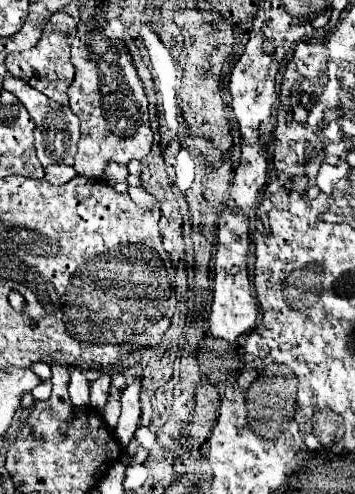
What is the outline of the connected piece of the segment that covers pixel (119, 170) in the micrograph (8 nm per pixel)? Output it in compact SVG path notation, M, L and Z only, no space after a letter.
M109 162L107 168L105 168L103 180L105 180L107 184L115 184L115 182L125 182L127 176L129 176L129 172L127 172L126 165L117 162Z

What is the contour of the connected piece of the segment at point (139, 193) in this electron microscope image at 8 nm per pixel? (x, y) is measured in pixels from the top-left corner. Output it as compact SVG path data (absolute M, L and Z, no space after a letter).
M129 188L127 192L129 192L129 196L133 198L133 202L135 202L137 206L141 206L141 208L151 210L151 208L155 208L155 206L159 204L159 200L157 200L155 196L151 196L145 188Z

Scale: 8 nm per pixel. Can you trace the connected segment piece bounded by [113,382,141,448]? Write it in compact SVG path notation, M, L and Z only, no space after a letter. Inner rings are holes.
M139 382L127 384L127 388L121 392L121 416L119 416L119 426L115 428L113 436L119 438L121 448L127 448L129 440L133 438L133 432L139 426Z

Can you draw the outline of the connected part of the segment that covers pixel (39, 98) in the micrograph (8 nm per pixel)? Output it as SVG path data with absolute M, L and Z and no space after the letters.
M11 74L5 76L3 88L9 90L11 94L15 94L23 106L29 110L31 118L35 120L37 128L35 128L35 148L37 148L37 158L43 166L51 166L51 164L67 164L73 166L75 164L75 154L77 154L77 144L79 144L79 118L71 112L69 106L61 106L53 100L49 100L45 94L41 94L39 90L27 86L23 80L13 78Z

